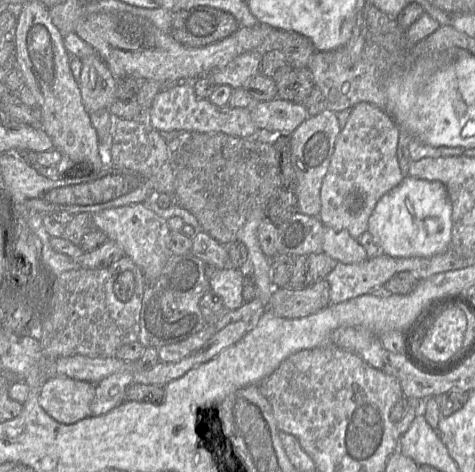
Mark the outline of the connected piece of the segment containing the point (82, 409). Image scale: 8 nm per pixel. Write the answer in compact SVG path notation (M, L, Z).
M59 376L44 381L39 397L39 404L55 421L61 424L74 424L91 416L90 404L94 396L95 384Z

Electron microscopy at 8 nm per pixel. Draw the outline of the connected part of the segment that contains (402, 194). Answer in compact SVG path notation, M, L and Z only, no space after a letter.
M409 175L381 197L368 221L368 231L381 253L396 258L443 254L451 249L452 230L452 205L446 186Z

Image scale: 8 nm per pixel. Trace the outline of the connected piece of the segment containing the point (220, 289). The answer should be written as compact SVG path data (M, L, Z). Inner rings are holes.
M231 266L218 269L209 279L210 290L222 299L226 311L236 310L243 305L243 278L240 269Z

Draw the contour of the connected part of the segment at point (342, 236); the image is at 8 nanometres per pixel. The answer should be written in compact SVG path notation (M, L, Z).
M329 227L324 228L323 252L344 264L360 263L368 259L365 249L347 230Z

